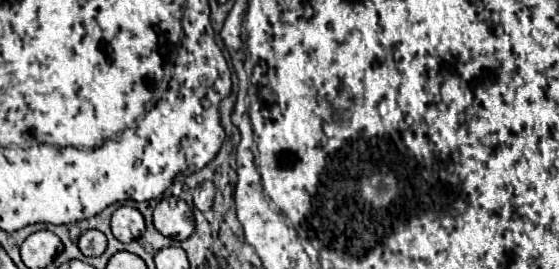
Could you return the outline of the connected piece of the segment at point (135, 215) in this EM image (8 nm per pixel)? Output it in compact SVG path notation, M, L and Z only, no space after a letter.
M119 207L111 217L111 231L121 243L129 243L145 233L143 215L133 207Z

